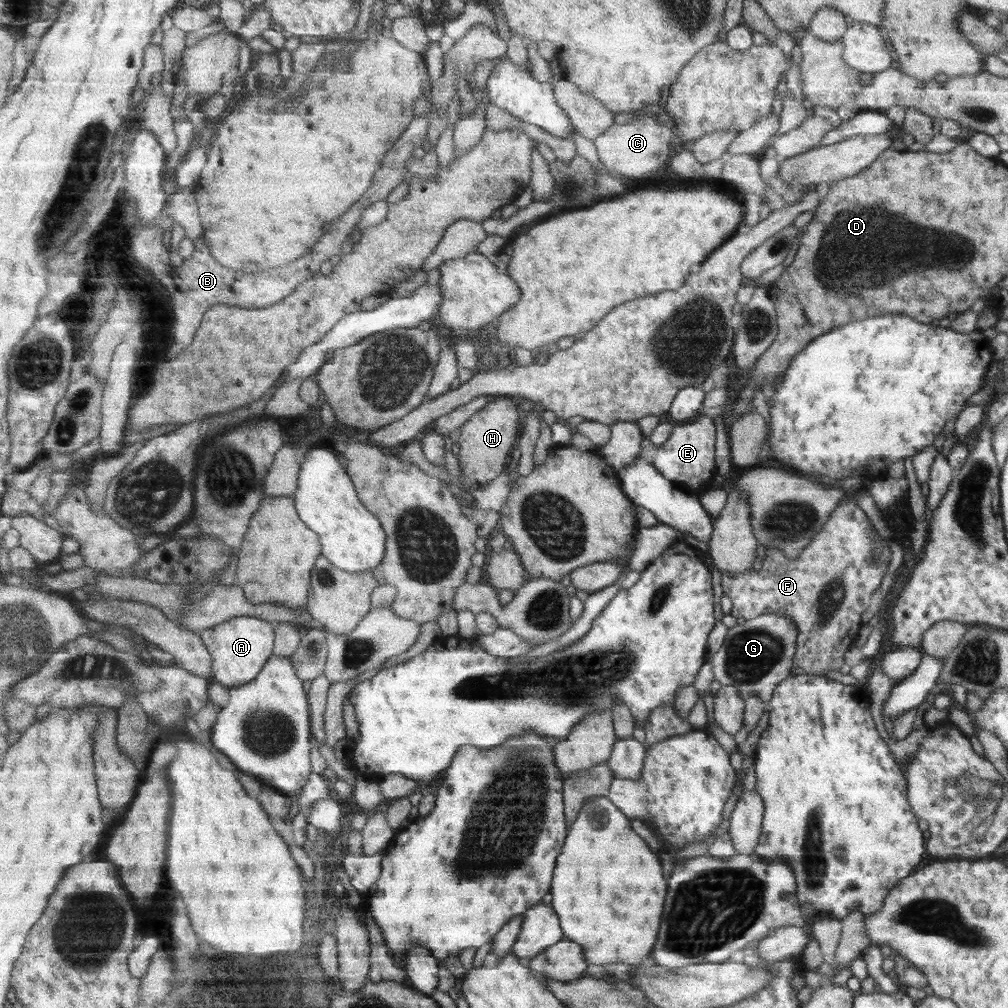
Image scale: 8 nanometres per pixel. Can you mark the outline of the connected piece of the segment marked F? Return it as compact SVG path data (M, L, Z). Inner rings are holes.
M865 486L857 492L845 494L829 513L819 532L813 535L795 559L789 559L781 551L769 547L759 550L762 563L759 570L755 571L749 567L739 574L721 574L722 594L729 596L732 602L729 614L737 620L751 620L763 613L780 612L794 622L797 636L790 674L824 676L828 670L839 669L844 663L843 654L853 645L852 642L862 623L861 612L869 606L869 597L879 587L881 577L889 564L891 552L887 541L878 536L865 513L849 499L860 496L861 492L865 492Z

